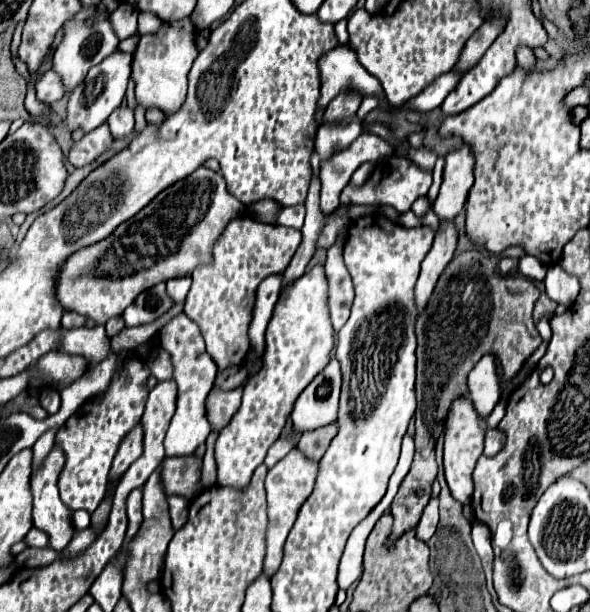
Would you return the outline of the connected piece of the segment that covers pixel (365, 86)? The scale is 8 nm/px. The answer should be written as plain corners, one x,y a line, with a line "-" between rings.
347,46
333,48
329,54
325,54
321,58
319,68
321,68
321,76
323,76
323,86
321,86
323,98
319,102
319,110
315,116
315,120
319,124
321,124
323,110
331,102
331,98
337,96
341,90
357,90
363,96
375,94
375,96
379,96
381,104
387,104
381,84
363,66
359,66
357,54
351,48
347,48

